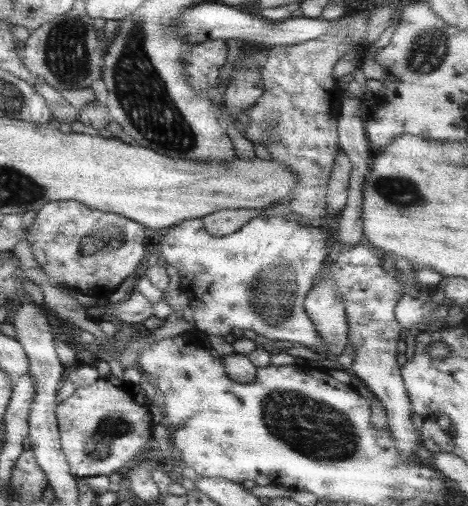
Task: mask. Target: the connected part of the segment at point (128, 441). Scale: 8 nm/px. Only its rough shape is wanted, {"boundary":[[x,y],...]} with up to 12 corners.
{"boundary":[[118,374],[58,403],[72,475],[125,472],[154,426]]}

